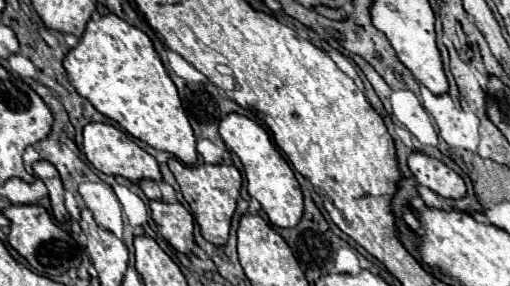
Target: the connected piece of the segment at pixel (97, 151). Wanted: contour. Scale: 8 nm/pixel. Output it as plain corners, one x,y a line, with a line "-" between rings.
88,123
84,127
84,155
88,157
88,161
102,173
106,175
118,175
118,177
126,177
132,183
140,183
142,179
152,179
156,183
162,181
160,169
156,159
146,153
142,147
138,147
124,131
116,129
114,125
106,125
106,123

